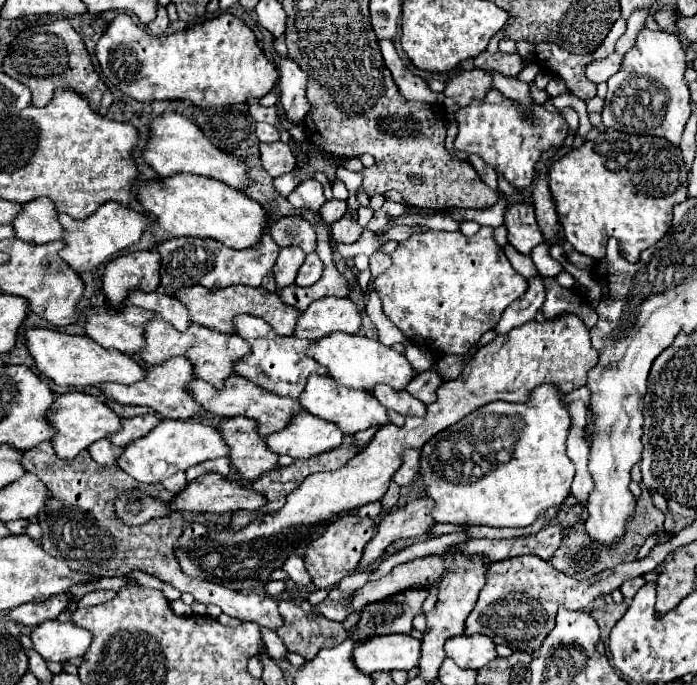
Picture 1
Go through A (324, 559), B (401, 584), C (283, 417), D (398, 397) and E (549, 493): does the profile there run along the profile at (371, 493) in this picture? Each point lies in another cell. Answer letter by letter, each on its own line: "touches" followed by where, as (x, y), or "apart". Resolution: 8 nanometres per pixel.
A: touches (329, 523)
B: apart
C: apart
D: touches (418, 416)
E: touches (494, 401)

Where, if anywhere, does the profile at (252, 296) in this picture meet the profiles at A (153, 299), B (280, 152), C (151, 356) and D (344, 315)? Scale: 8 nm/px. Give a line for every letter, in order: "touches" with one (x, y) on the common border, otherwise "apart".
A: touches (184, 306)
B: apart
C: touches (212, 328)
D: touches (296, 321)

